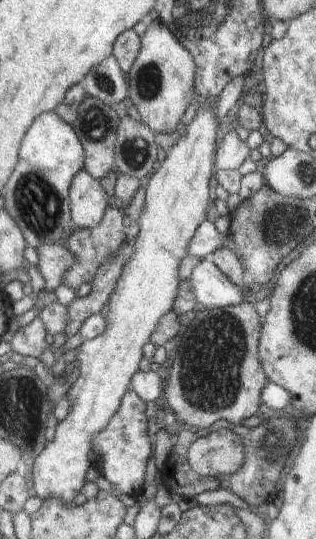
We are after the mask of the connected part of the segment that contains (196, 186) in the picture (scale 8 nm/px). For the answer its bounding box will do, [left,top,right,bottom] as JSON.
[32,104,219,504]

